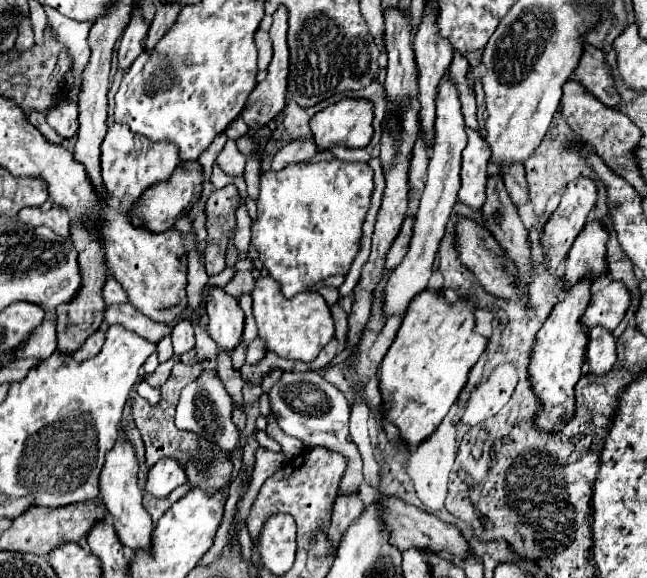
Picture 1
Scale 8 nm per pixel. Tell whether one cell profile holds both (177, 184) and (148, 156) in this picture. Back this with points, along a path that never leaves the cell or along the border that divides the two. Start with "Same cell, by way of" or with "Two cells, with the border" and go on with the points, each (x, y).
Two cells, with the border (129, 211), (133, 209), (136, 201), (140, 199), (141, 194), (145, 193), (145, 190), (148, 190), (153, 184), (168, 180), (182, 161)

